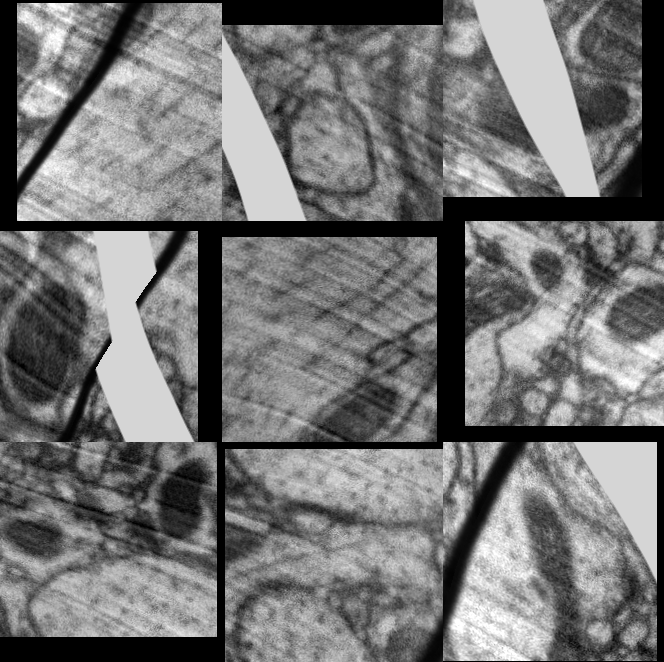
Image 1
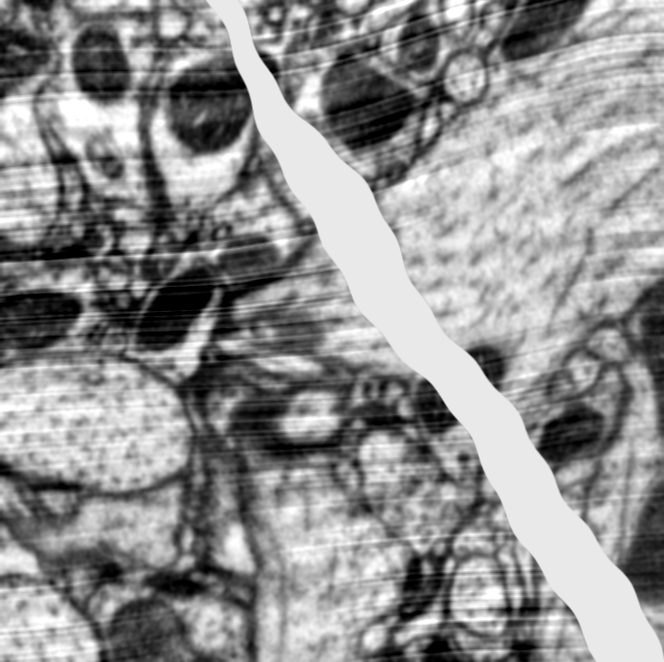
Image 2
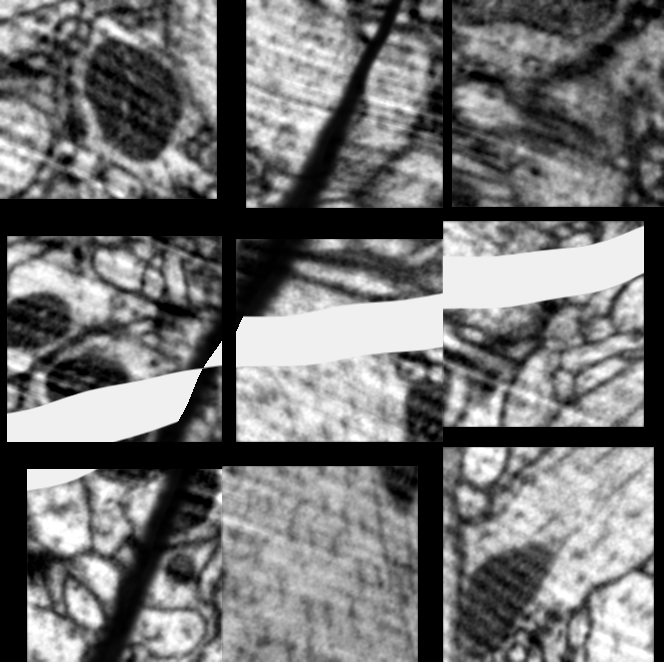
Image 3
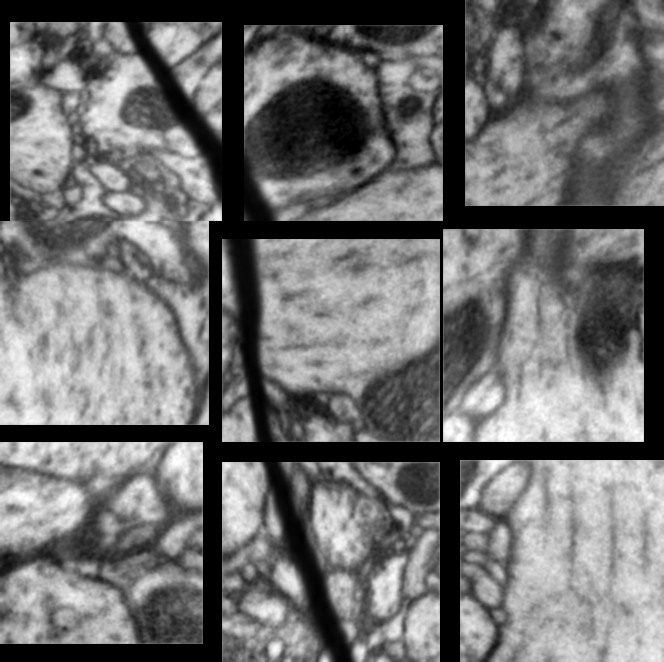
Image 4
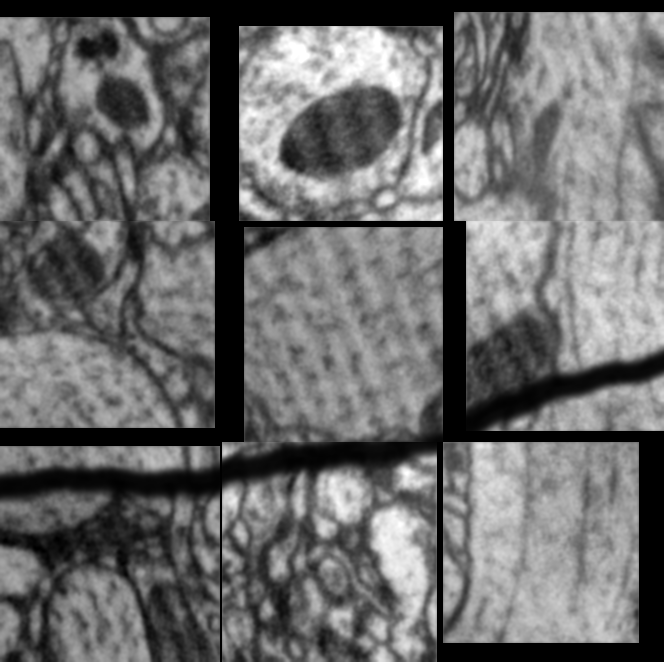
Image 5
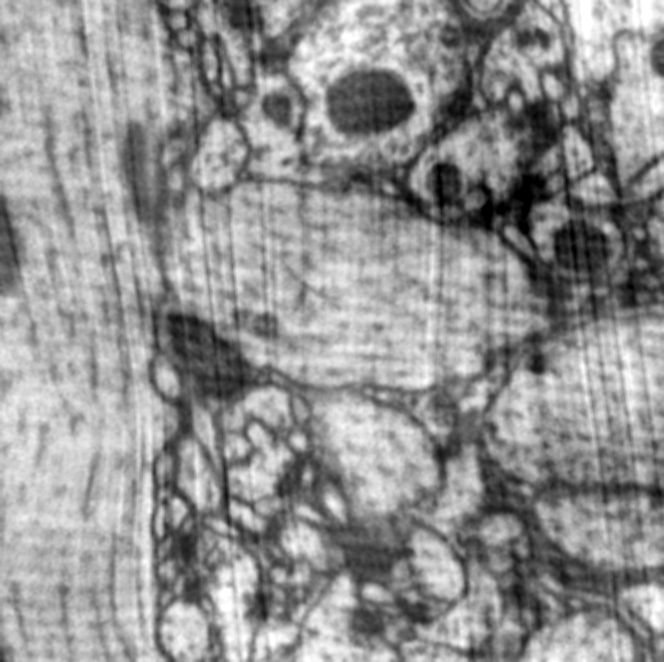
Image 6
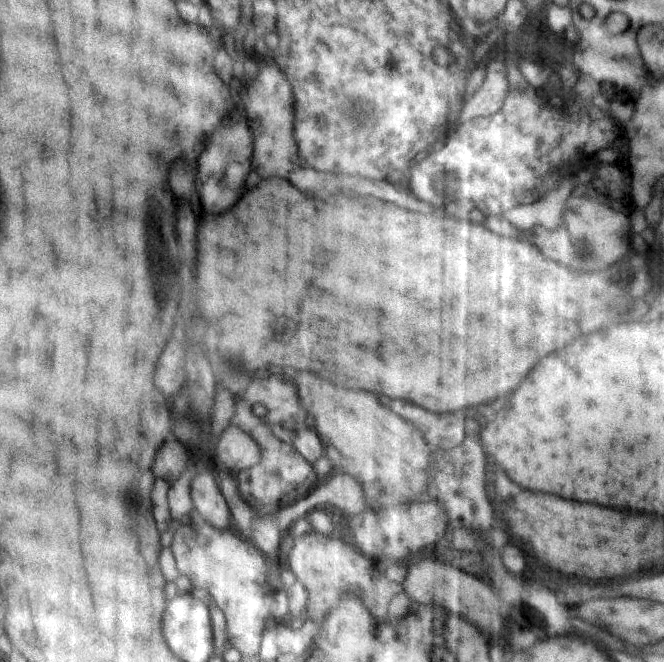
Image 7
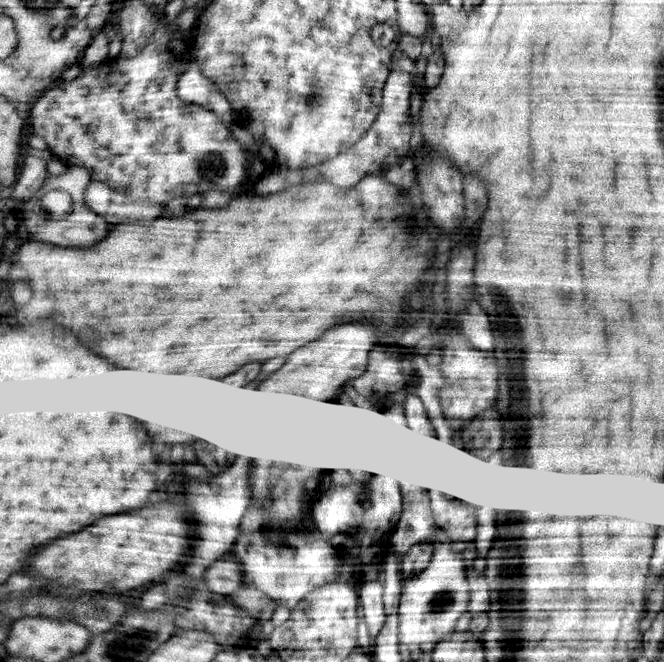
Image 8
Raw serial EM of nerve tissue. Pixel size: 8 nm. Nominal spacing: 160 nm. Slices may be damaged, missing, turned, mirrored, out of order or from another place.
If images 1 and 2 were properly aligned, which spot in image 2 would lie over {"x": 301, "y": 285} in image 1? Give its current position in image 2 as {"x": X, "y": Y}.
{"x": 531, "y": 275}

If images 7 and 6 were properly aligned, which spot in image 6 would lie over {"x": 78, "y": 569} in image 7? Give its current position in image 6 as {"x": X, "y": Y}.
{"x": 74, "y": 593}

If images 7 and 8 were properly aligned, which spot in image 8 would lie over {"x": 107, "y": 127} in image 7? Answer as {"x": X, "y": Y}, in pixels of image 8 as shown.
{"x": 549, "y": 110}

